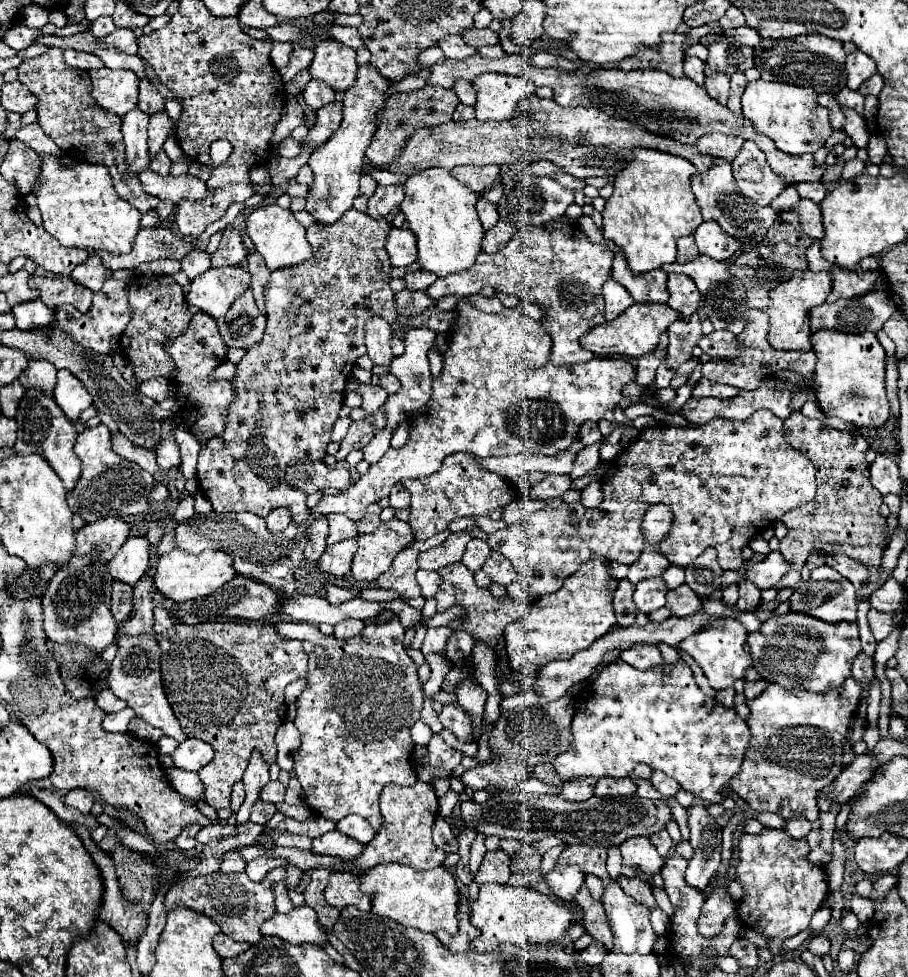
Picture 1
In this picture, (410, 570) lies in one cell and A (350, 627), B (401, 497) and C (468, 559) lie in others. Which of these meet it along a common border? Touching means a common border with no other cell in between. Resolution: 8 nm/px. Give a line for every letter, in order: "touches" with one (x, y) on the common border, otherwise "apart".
A: apart
B: apart
C: apart

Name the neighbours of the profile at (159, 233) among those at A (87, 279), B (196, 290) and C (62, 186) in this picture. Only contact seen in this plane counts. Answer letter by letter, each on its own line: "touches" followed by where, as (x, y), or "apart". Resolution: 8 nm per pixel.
A: touches (102, 261)
B: apart
C: touches (119, 254)

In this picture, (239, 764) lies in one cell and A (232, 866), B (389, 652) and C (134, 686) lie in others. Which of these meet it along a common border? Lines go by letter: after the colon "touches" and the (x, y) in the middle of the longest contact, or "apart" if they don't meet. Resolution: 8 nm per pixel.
A: apart
B: touches (283, 637)
C: touches (164, 690)

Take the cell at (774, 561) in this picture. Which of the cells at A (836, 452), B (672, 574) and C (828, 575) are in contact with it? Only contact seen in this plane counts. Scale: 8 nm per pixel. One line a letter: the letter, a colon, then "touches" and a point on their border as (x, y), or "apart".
A: touches (785, 558)
B: apart
C: apart

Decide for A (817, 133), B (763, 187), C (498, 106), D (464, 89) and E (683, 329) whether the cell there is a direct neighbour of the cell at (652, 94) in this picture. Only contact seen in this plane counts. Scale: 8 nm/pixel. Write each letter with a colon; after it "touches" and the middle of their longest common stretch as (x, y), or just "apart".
A: touches (771, 139)
B: touches (767, 161)
C: touches (506, 74)
D: touches (460, 80)
E: apart

